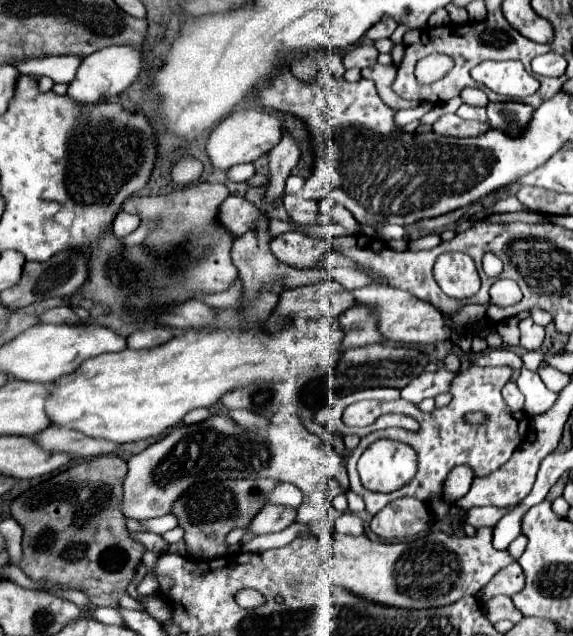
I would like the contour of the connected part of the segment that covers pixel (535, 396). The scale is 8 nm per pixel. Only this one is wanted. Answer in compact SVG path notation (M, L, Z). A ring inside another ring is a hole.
M523 368L523 372L519 374L517 386L519 386L519 390L525 396L525 414L527 416L543 414L557 400L557 394L545 388L545 384L539 378L539 374L537 372L531 372L527 368Z

